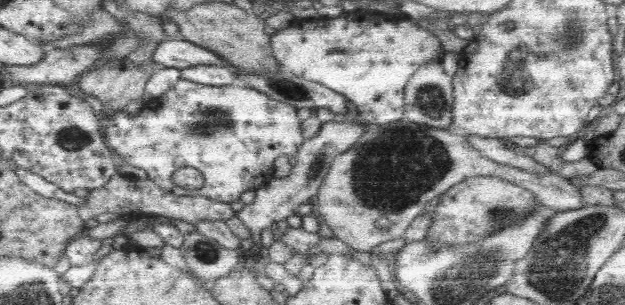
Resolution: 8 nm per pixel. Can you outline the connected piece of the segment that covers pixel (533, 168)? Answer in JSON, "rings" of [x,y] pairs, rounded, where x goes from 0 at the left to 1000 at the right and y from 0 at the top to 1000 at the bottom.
{"rings":[[[747,446],[746,452],[750,472],[770,502],[770,511],[776,511],[789,531],[822,544],[850,570],[880,567],[878,548],[856,528],[850,505],[830,505],[805,472],[802,456],[773,452],[771,446]]]}

